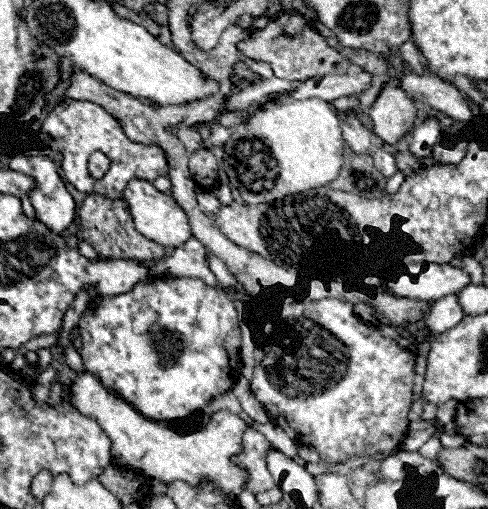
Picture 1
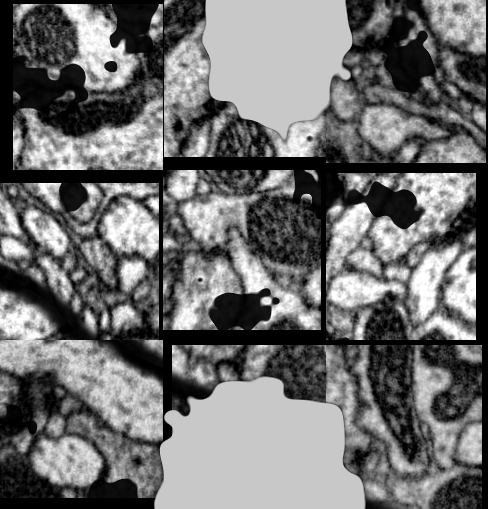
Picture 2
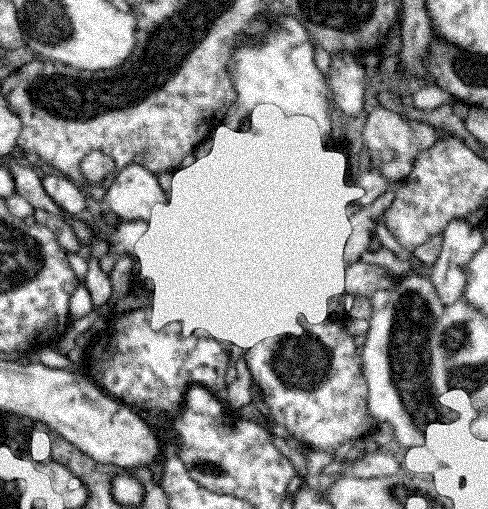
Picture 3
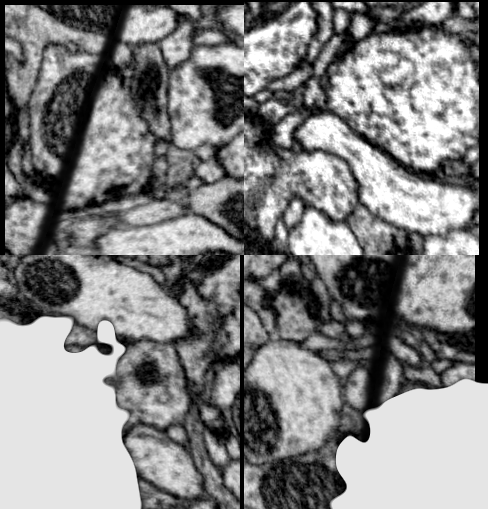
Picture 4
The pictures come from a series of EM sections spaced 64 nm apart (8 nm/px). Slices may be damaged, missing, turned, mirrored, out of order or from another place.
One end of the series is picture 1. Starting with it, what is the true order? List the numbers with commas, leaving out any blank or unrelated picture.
1, 4, 2, 3

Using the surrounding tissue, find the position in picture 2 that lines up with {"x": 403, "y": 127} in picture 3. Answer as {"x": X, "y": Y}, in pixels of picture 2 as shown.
{"x": 400, "y": 121}

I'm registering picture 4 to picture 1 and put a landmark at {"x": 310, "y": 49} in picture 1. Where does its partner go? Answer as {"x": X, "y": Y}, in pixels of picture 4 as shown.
{"x": 316, "y": 312}

